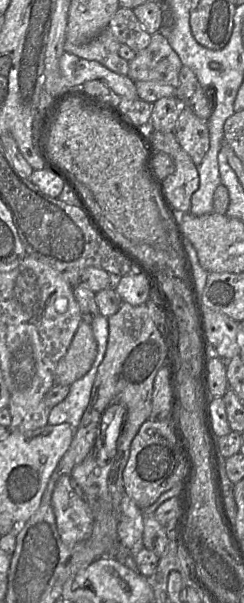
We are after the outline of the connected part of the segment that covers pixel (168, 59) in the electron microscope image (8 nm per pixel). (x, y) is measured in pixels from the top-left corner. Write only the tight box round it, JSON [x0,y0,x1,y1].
[128,32,183,88]

